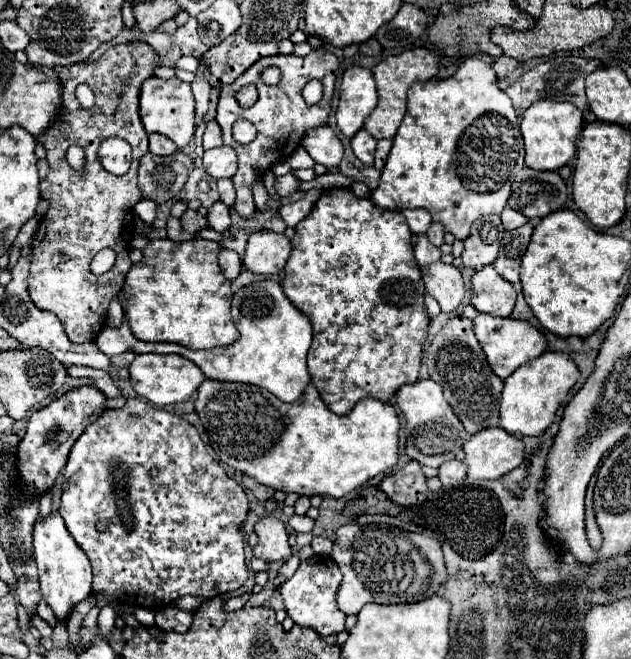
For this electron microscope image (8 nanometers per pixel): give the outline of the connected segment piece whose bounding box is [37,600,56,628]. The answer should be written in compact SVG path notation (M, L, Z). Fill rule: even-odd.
M41 600L41 602L39 602L37 605L37 615L45 620L52 628L54 628L56 624L56 618L53 611L51 608L49 608L44 600Z

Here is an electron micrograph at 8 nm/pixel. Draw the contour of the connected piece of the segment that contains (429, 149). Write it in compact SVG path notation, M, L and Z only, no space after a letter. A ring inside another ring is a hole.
M471 56L451 78L415 82L409 88L407 114L393 138L393 148L385 162L385 176L381 176L379 188L373 190L371 200L387 210L425 208L435 222L445 226L445 232L465 240L471 224L479 216L503 212L511 194L511 182L521 168L525 168L525 148L511 98L497 86L491 66Z

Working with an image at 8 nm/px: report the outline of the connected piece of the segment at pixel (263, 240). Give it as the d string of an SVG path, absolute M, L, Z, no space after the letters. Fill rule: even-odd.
M255 232L243 256L243 266L253 274L279 274L291 254L291 242L285 234Z

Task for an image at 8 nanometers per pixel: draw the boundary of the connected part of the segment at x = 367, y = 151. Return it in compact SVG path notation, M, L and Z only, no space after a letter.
M359 130L359 132L351 138L351 148L353 148L355 156L357 156L363 164L367 164L367 166L373 164L375 146L377 146L377 140L375 140L371 134L367 134L365 130Z

